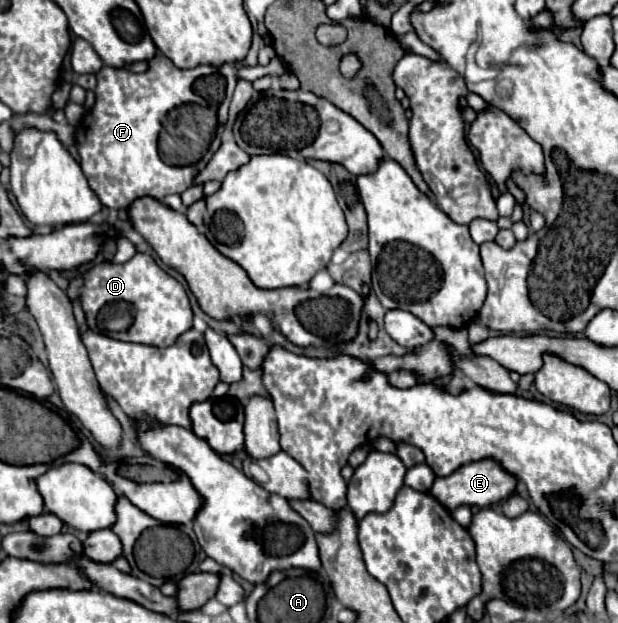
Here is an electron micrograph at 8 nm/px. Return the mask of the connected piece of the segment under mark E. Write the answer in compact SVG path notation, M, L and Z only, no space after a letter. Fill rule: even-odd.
M476 461L476 463L462 465L448 477L436 477L436 481L430 489L430 495L436 497L448 511L454 511L460 505L488 507L488 505L508 497L508 493L512 493L514 487L516 487L516 479L508 477L508 473L504 473L504 469L500 469L500 465L496 465L496 461Z

